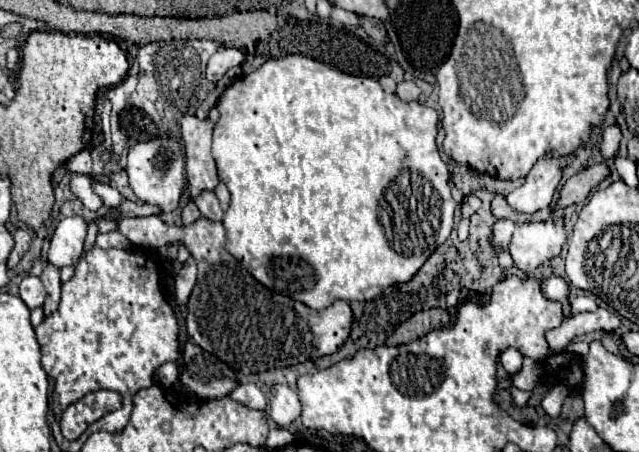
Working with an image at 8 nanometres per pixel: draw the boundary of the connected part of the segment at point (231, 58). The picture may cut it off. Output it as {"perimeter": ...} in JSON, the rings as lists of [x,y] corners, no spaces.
{"perimeter":[[[221,47],[211,59],[209,59],[209,65],[207,65],[207,79],[217,83],[231,67],[237,67],[245,61],[243,53],[239,49],[227,49],[227,47]]]}

